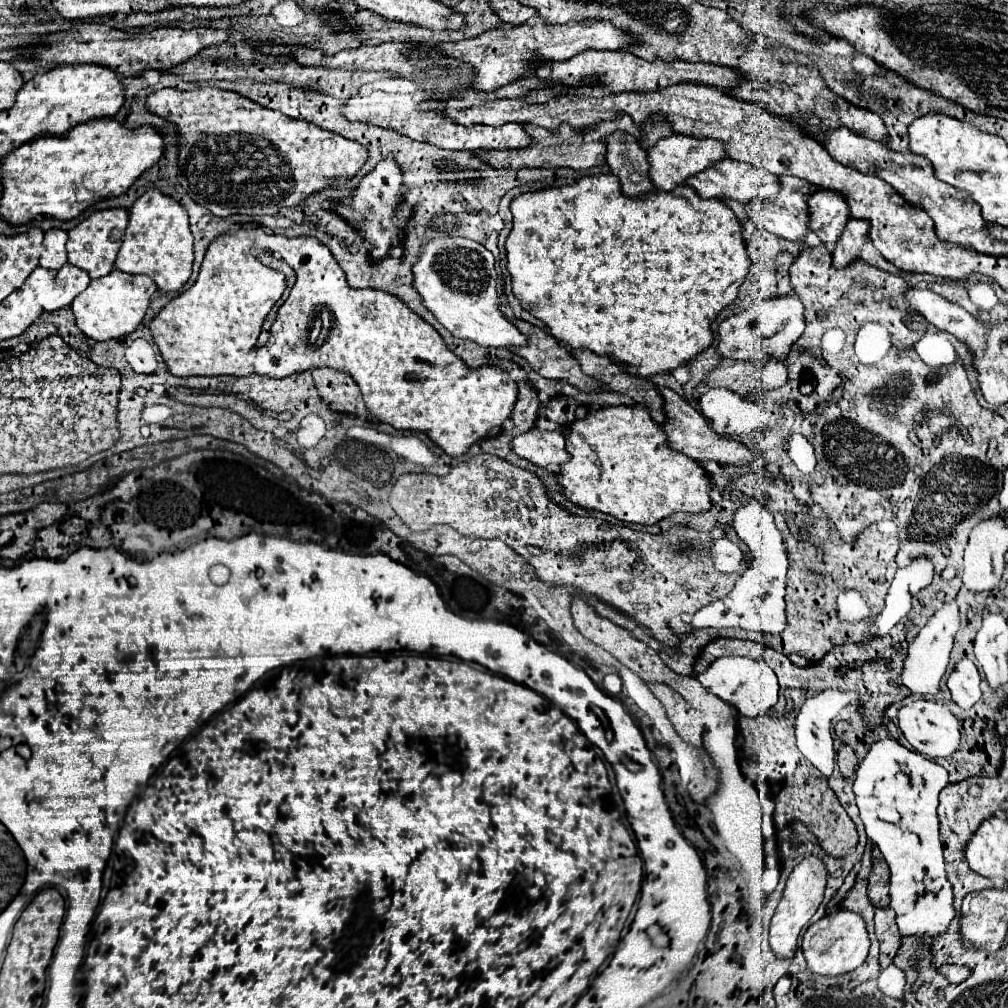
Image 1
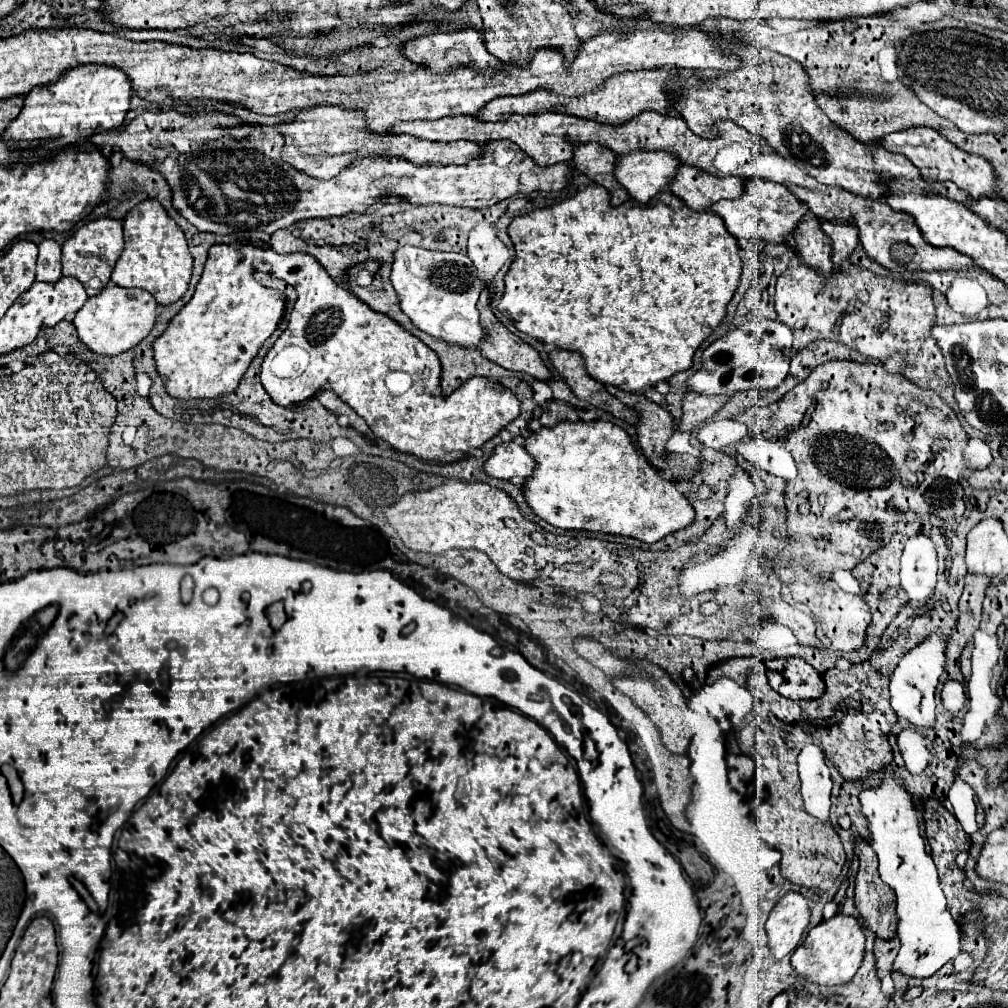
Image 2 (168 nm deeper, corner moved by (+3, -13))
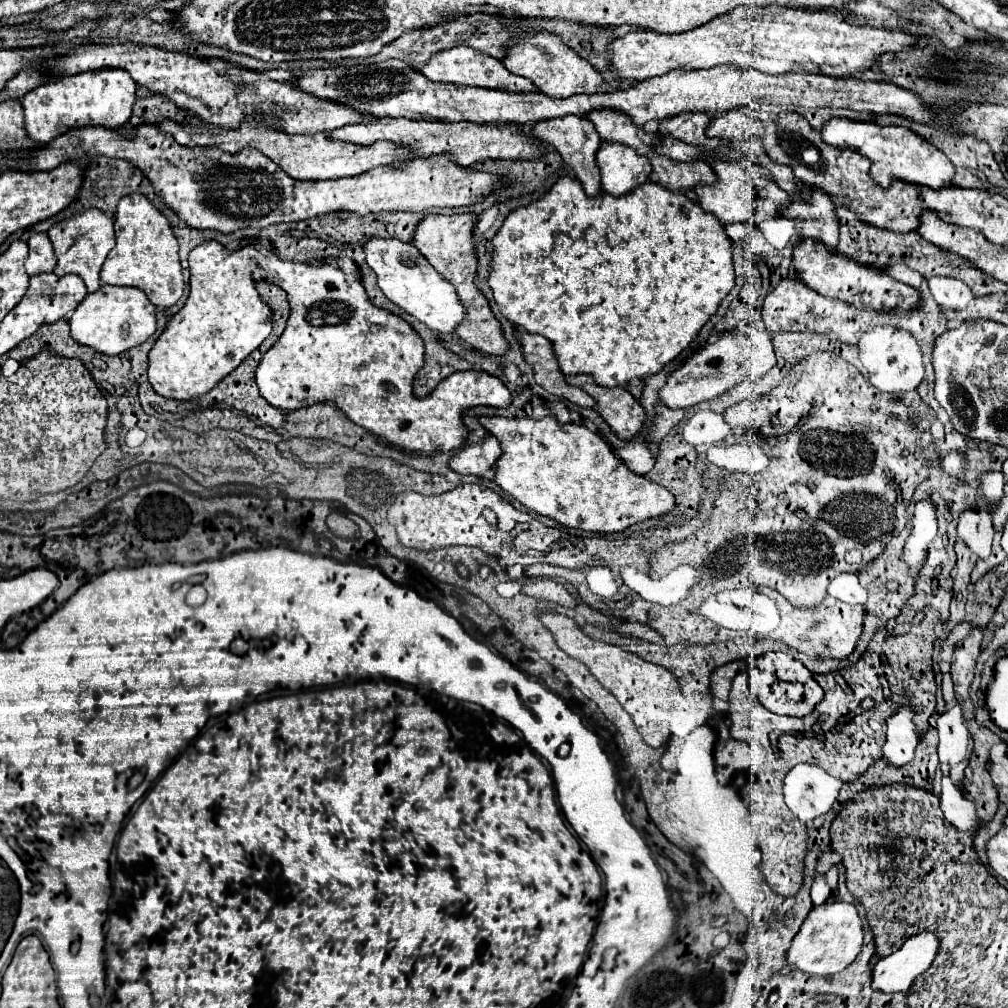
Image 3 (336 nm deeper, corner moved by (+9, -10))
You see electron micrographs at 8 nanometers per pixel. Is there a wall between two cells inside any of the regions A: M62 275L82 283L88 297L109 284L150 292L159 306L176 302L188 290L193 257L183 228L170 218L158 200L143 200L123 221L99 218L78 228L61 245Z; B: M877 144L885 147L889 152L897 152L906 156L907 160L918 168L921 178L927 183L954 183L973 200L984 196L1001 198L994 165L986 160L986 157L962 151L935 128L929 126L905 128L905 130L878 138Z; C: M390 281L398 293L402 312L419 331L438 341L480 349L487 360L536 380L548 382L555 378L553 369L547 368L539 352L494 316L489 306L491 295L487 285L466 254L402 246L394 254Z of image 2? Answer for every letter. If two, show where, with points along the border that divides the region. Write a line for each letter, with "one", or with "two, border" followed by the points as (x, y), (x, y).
A: two, border (123, 221), (123, 249), (111, 270), (110, 283)
B: one
C: two, border (487, 288), (480, 293), (476, 303), (479, 324), (486, 332), (485, 339), (479, 348)

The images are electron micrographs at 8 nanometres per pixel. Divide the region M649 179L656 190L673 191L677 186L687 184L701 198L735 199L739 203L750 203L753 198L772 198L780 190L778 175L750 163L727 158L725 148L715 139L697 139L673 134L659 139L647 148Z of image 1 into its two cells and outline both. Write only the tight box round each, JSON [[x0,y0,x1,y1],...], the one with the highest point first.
[[647,134,727,191],[685,159,780,203]]

